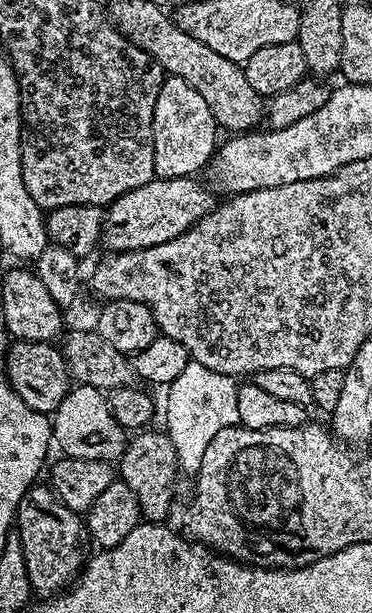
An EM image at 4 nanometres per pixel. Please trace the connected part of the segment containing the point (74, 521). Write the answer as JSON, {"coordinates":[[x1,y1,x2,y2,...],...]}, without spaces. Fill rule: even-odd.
{"coordinates":[[35,485,24,493,18,506,16,529,24,545,30,590,38,597,53,597,69,588,88,562,88,532,83,516,68,509,49,486]]}

